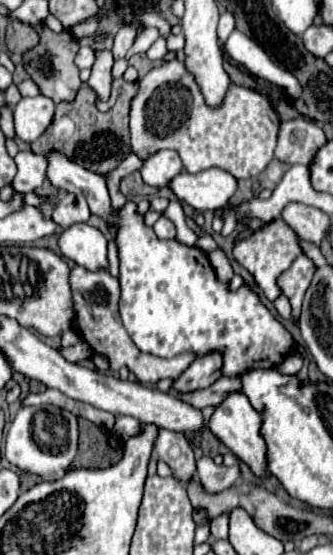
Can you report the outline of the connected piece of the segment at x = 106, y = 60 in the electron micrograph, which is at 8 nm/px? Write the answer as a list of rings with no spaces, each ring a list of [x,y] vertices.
[[[96,50],[94,54],[96,54],[96,60],[92,64],[92,74],[88,78],[88,84],[98,94],[100,100],[108,100],[110,86],[112,86],[110,70],[112,70],[114,58],[112,58],[110,50]]]

